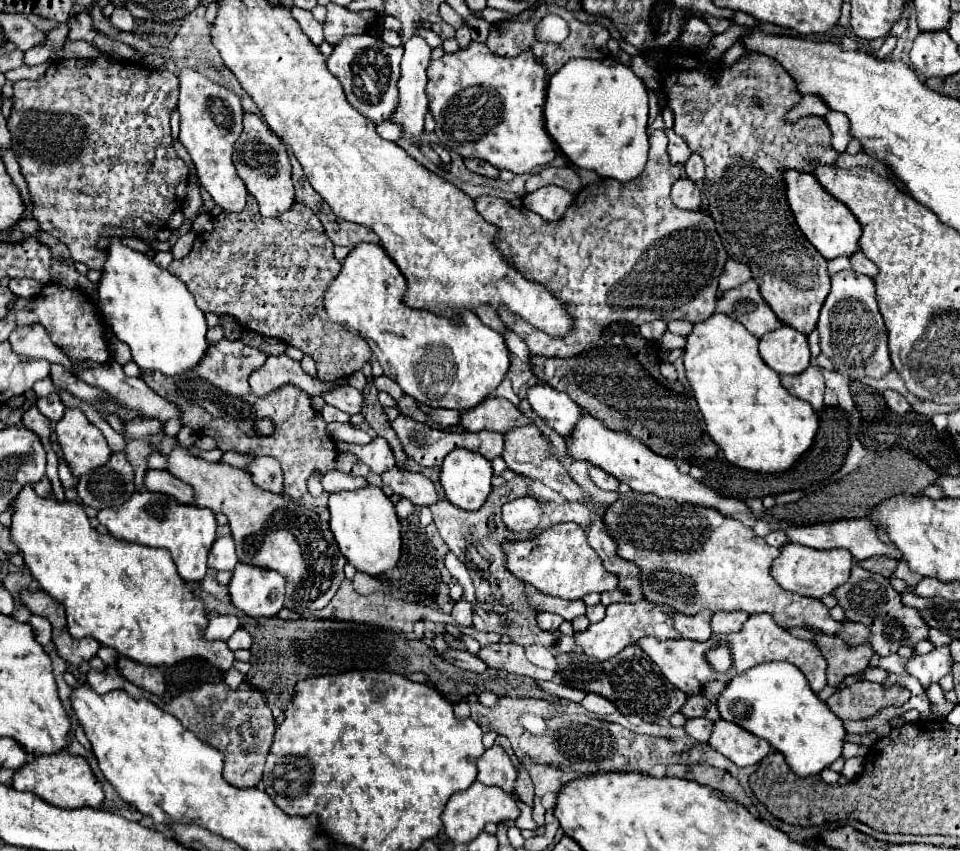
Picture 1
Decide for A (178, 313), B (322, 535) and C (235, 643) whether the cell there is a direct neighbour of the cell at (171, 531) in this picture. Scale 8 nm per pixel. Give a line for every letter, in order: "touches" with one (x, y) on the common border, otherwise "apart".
A: apart
B: touches (205, 507)
C: apart

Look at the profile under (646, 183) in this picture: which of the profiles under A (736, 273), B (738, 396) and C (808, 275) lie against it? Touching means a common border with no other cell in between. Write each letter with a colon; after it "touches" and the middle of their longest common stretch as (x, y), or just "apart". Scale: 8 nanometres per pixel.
A: touches (721, 273)
B: touches (704, 319)
C: touches (718, 232)

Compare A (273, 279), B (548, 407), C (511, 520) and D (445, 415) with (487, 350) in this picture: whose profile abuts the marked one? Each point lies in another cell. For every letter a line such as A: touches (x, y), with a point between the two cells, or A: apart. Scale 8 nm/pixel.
A: touches (337, 322)
B: apart
C: apart
D: touches (439, 407)

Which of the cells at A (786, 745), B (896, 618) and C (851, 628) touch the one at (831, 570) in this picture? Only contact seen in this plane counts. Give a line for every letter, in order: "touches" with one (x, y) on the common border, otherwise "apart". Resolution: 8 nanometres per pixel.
A: apart
B: touches (846, 580)
C: apart

